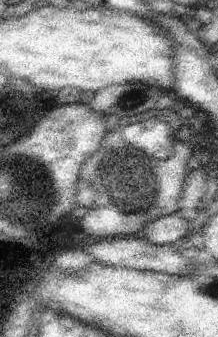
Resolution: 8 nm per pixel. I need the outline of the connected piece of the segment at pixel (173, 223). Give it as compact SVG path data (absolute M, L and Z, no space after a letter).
M178 212L159 217L140 230L138 237L146 238L156 245L175 245L184 240L186 232L190 231L188 223Z

